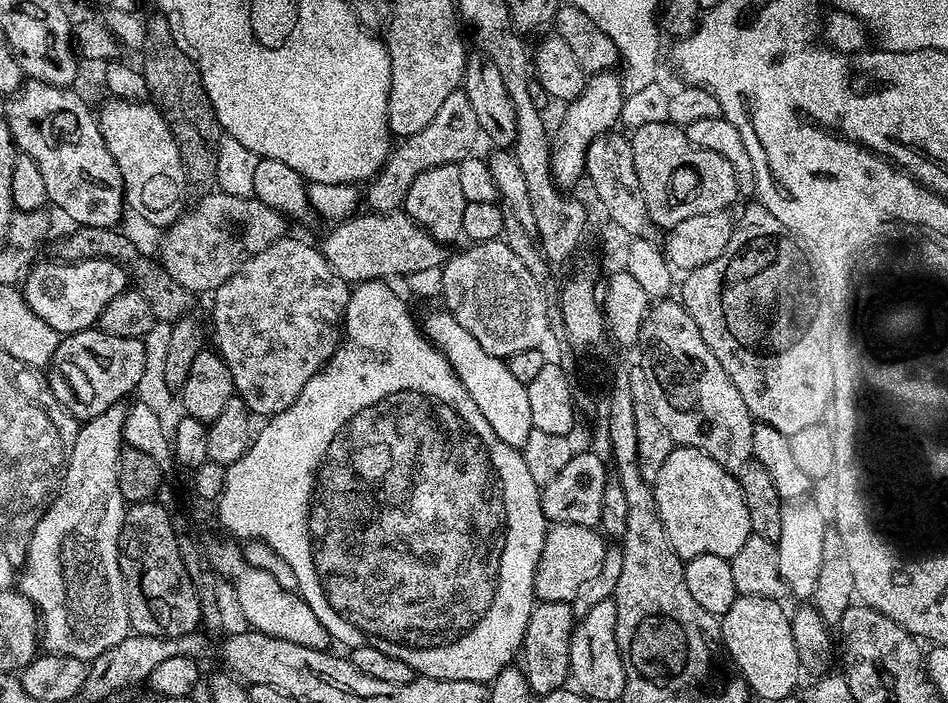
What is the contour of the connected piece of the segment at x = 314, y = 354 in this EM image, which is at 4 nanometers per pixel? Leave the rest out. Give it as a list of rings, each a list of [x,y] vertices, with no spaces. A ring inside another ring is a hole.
[[[285,238],[275,240],[266,250],[262,250],[258,254],[249,256],[243,264],[240,265],[238,271],[223,284],[221,288],[217,288],[214,293],[216,301],[212,304],[212,324],[210,320],[210,328],[216,331],[215,351],[219,352],[220,357],[226,362],[226,366],[232,375],[232,386],[235,395],[247,406],[253,417],[271,418],[277,416],[282,410],[286,410],[298,398],[298,394],[302,394],[302,386],[306,386],[306,382],[310,382],[310,378],[314,378],[314,374],[327,362],[330,357],[336,353],[336,347],[340,345],[342,339],[342,325],[344,322],[344,311],[348,305],[348,293],[350,285],[348,281],[339,276],[337,272],[326,262],[323,251],[319,247],[311,248],[304,240],[292,240],[293,238]]]

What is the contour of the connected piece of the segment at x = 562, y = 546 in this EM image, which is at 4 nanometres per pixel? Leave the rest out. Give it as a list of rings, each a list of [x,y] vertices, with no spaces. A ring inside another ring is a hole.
[[[573,524],[551,525],[534,574],[535,599],[546,602],[572,601],[578,590],[582,590],[582,586],[586,586],[586,582],[590,582],[590,578],[602,570],[605,547],[605,537],[596,528]]]

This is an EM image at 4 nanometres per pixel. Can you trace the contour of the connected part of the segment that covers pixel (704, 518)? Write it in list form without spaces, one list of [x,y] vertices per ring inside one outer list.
[[[673,447],[666,462],[662,462],[662,470],[658,470],[654,491],[658,514],[660,521],[664,523],[668,540],[672,543],[672,549],[684,560],[694,558],[698,554],[718,554],[731,558],[738,554],[742,542],[746,542],[746,538],[752,535],[750,514],[746,514],[746,502],[742,498],[742,490],[735,475],[704,452],[693,448]]]

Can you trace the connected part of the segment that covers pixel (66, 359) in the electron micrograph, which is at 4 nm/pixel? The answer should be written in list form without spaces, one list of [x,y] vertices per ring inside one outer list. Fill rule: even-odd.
[[[93,326],[81,332],[67,333],[46,372],[46,379],[54,398],[77,421],[93,420],[110,406],[121,403],[140,384],[144,367],[148,364],[145,341],[118,338]]]

